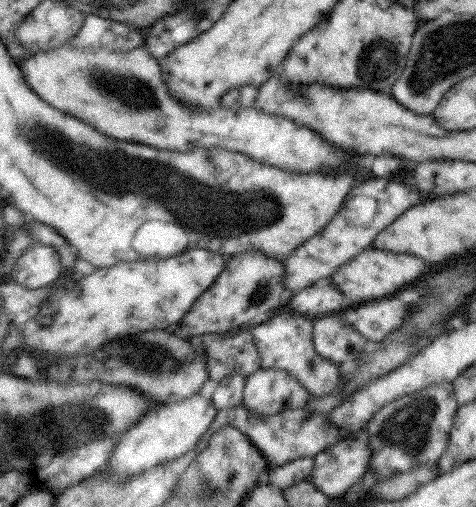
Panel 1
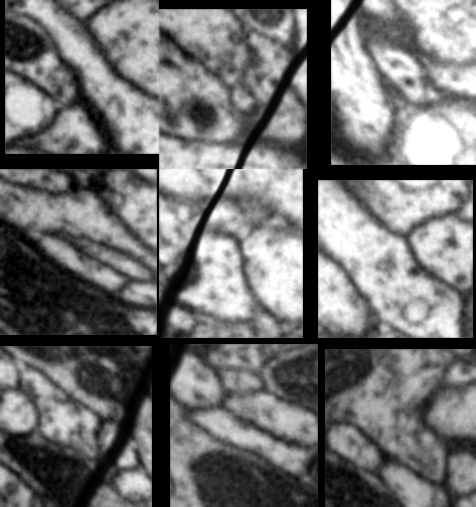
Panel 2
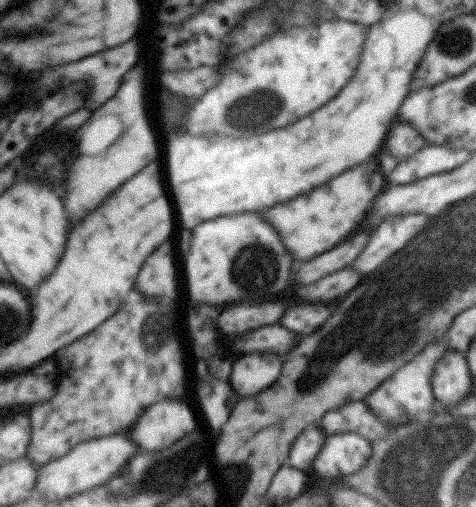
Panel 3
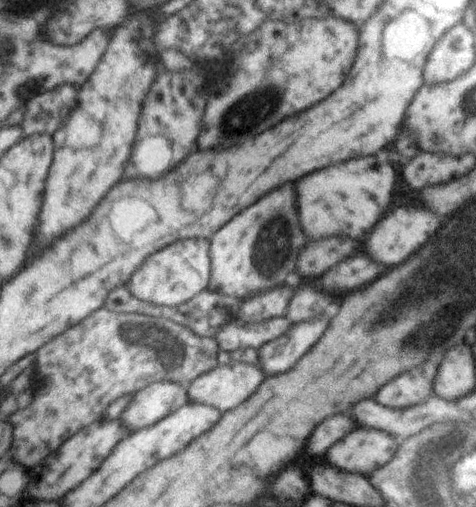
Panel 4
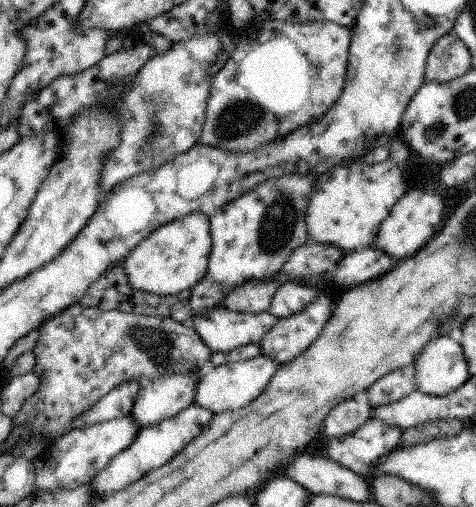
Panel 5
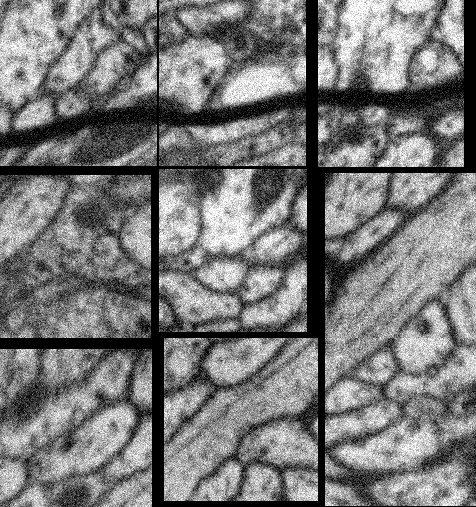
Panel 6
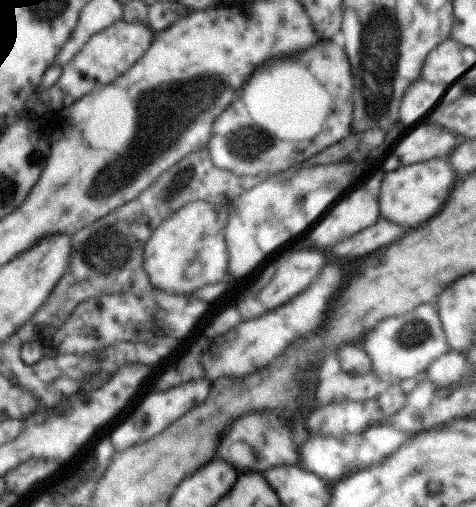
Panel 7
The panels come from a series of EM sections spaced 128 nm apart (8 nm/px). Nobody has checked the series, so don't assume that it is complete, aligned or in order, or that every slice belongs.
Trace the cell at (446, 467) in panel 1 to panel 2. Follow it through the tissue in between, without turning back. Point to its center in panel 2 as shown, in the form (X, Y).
(16, 415)

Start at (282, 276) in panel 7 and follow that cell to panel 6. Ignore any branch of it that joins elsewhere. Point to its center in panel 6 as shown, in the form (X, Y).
(299, 284)

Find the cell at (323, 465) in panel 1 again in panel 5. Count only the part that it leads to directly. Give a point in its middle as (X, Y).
(362, 451)

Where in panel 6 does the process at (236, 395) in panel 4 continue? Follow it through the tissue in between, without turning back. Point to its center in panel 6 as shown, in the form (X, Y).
(232, 362)

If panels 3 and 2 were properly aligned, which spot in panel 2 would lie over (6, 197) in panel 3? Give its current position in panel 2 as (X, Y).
(466, 205)

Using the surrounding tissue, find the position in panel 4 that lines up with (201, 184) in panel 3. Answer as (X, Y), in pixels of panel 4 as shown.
(216, 195)

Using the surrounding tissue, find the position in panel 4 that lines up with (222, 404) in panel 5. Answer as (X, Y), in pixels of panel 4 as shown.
(221, 397)

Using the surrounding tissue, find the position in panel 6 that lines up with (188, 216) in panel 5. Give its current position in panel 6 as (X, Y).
(182, 197)

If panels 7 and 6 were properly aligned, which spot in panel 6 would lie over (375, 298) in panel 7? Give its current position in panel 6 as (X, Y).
(382, 292)

